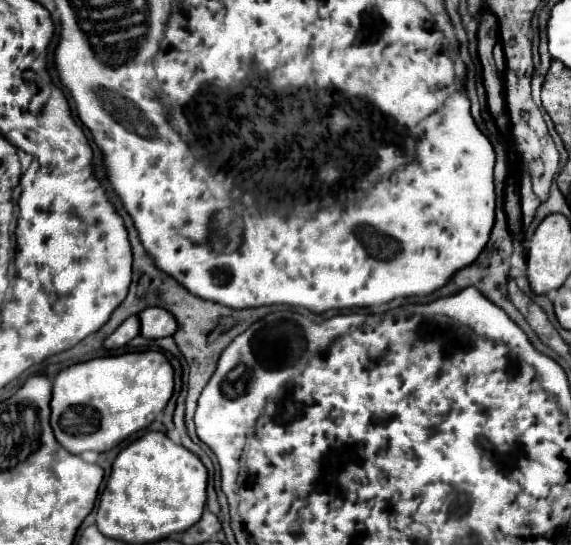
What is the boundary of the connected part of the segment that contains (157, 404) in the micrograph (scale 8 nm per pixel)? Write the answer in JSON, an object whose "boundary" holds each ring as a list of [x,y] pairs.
{"boundary":[[[140,351],[140,353],[124,353],[114,357],[96,357],[84,363],[70,365],[62,369],[54,379],[52,391],[52,417],[50,425],[58,443],[74,455],[82,451],[94,449],[98,453],[110,451],[120,445],[132,433],[148,427],[160,411],[164,411],[168,399],[174,391],[174,369],[168,359],[160,351]]]}

